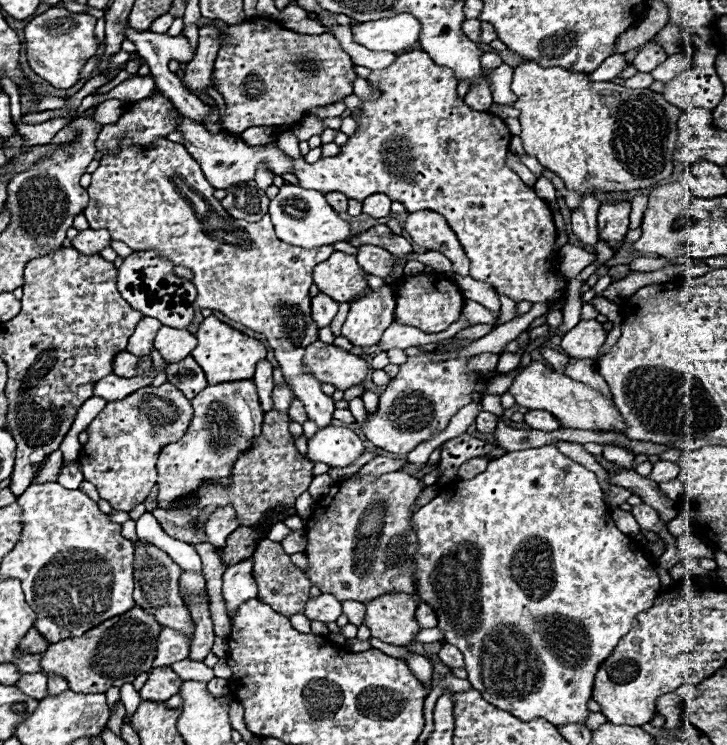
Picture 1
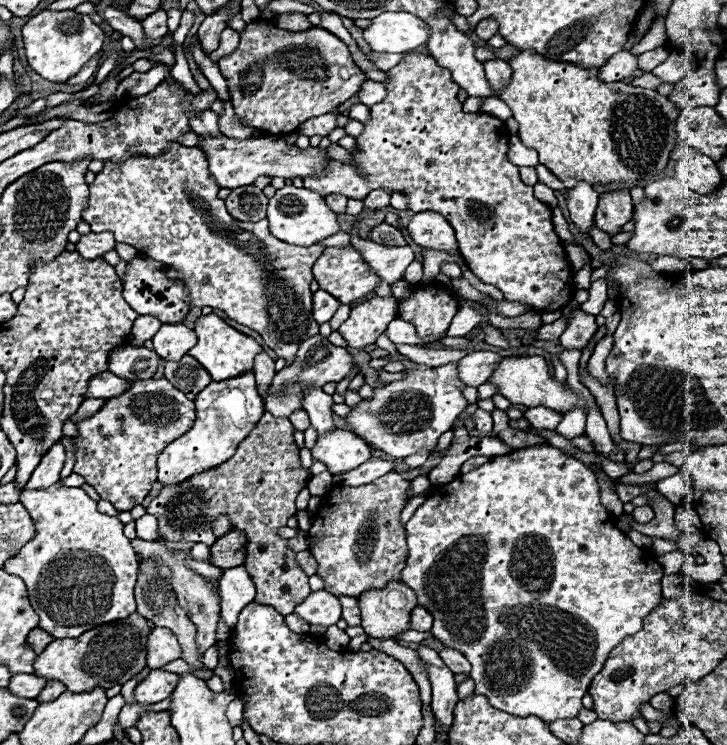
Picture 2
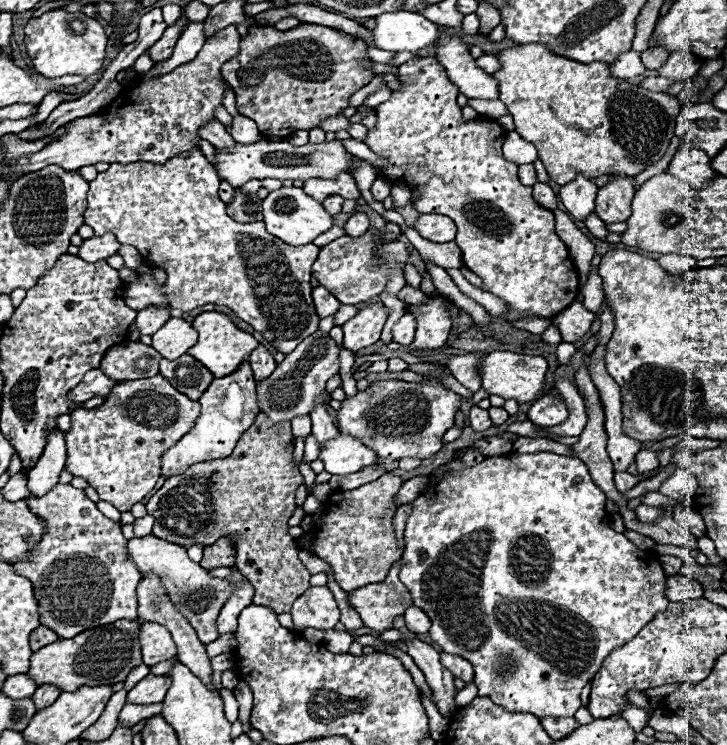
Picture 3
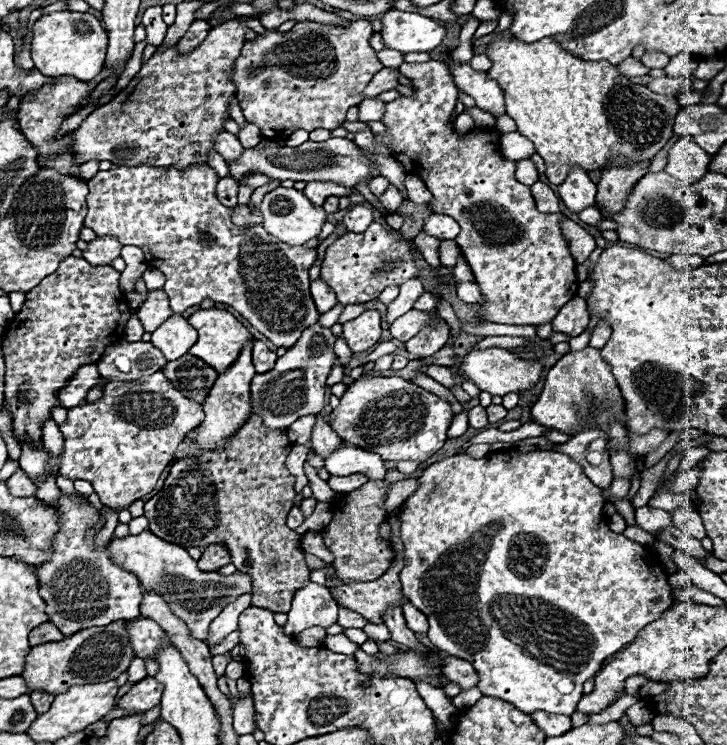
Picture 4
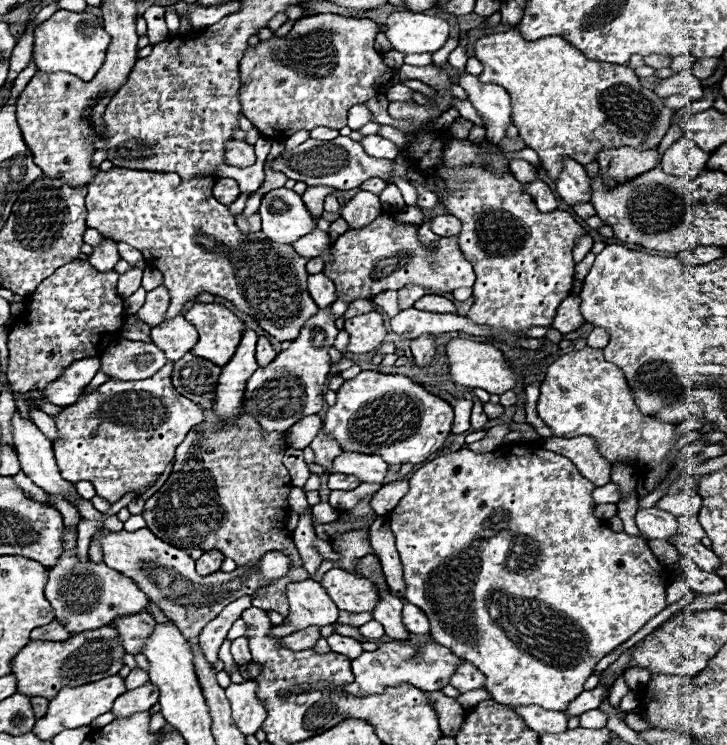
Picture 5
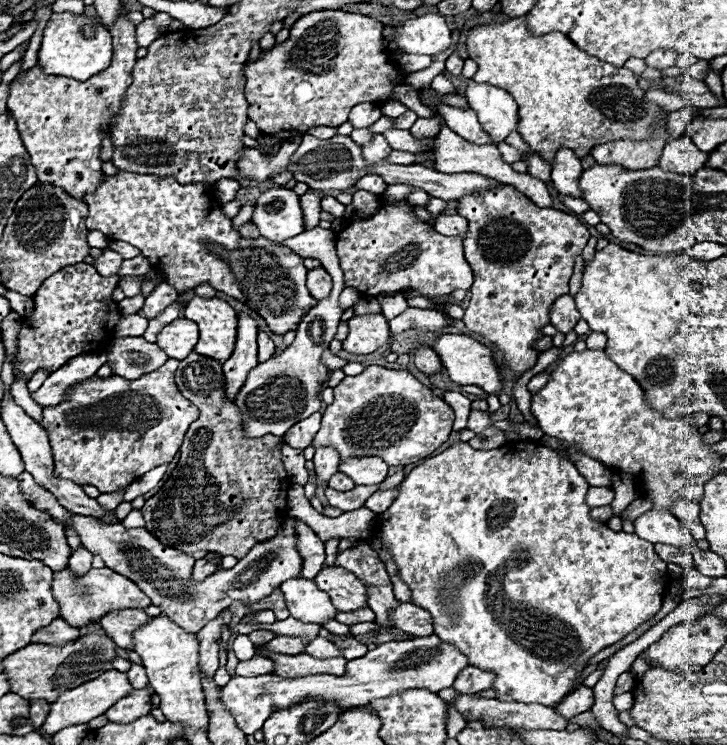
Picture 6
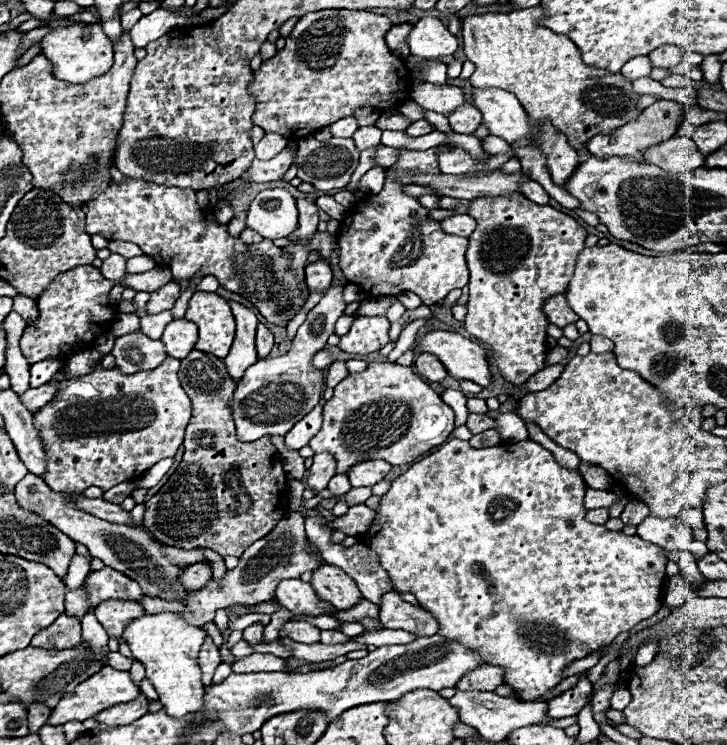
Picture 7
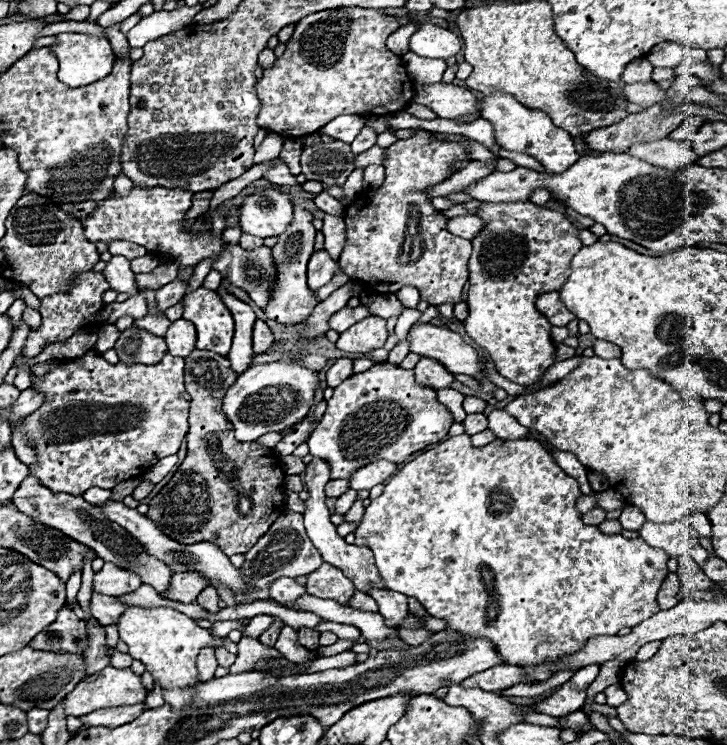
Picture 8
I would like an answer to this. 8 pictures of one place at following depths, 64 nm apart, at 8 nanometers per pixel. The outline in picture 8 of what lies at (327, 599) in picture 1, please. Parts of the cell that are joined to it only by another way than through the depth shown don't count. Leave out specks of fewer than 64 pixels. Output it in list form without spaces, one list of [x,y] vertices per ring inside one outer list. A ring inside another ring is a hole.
[[[282,576],[270,584],[270,596],[276,598],[278,602],[294,602],[302,594],[306,594],[306,588],[296,584],[294,578],[288,576]]]

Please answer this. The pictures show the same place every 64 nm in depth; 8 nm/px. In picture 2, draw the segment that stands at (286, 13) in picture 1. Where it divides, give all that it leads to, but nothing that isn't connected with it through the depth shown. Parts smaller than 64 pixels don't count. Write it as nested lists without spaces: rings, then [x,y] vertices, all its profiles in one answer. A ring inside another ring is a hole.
[[[292,12],[292,14],[278,14],[278,16],[276,16],[276,28],[300,32],[300,30],[312,28],[312,24],[306,20],[306,14],[302,14],[302,12]]]

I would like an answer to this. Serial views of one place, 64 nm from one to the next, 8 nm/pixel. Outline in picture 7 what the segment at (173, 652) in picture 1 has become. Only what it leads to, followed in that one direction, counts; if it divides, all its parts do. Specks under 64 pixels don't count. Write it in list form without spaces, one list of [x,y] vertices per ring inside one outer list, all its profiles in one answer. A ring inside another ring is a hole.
[[[104,600],[94,608],[98,622],[106,628],[110,636],[122,640],[122,630],[130,618],[140,616],[142,606],[136,602],[122,602],[122,600]]]

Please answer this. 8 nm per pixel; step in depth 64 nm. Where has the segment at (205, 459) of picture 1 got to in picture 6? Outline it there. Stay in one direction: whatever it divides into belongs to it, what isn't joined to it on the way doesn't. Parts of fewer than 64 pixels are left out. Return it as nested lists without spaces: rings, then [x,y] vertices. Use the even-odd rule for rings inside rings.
[[[236,310],[238,314],[238,336],[236,336],[236,348],[234,352],[230,354],[230,358],[222,364],[222,370],[224,370],[224,376],[226,376],[226,394],[230,400],[236,398],[236,392],[240,390],[240,386],[244,384],[244,378],[248,374],[248,370],[252,370],[252,366],[258,364],[258,358],[256,358],[256,336],[258,336],[258,326],[256,326],[256,320],[248,314],[242,314],[240,310]]]

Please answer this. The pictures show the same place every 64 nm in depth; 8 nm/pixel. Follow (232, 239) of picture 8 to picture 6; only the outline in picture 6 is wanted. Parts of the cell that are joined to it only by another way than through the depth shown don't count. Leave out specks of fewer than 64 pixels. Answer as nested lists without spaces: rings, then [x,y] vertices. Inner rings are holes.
[[[254,202],[252,204],[246,204],[240,208],[240,212],[232,218],[232,228],[240,228],[242,224],[246,224],[250,218],[252,218],[252,212],[254,212]]]

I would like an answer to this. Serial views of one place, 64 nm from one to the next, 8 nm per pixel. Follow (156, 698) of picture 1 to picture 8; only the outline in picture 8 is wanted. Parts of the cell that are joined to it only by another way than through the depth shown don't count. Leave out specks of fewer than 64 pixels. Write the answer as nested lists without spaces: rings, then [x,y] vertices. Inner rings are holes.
[[[138,704],[138,706],[116,706],[110,710],[96,710],[92,714],[80,716],[80,722],[84,726],[104,726],[104,728],[118,728],[122,724],[132,722],[146,706]]]

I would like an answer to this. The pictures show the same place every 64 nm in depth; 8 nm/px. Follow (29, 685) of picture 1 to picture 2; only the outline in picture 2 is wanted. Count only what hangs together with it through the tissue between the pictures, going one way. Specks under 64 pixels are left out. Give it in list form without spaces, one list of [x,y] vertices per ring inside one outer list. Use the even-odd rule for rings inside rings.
[[[16,674],[10,684],[8,690],[12,690],[12,694],[16,696],[24,696],[24,698],[36,698],[40,694],[40,690],[44,688],[44,678],[34,676],[34,674]]]

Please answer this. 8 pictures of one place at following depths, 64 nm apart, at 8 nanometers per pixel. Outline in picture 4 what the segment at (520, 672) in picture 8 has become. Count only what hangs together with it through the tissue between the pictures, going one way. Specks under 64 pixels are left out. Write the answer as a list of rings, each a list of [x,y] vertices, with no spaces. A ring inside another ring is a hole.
[[[456,656],[444,658],[444,670],[442,672],[446,674],[446,678],[450,682],[456,682],[462,690],[474,688],[476,682],[480,680],[478,674],[476,674],[476,670],[472,668],[472,664],[466,662],[466,660],[462,660],[462,658],[456,658]]]

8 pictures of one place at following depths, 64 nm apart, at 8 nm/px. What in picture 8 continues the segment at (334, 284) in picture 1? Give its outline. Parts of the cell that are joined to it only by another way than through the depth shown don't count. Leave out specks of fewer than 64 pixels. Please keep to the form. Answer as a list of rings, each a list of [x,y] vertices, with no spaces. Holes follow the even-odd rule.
[[[416,130],[410,138],[398,140],[386,148],[386,180],[380,188],[364,192],[354,204],[346,208],[346,244],[340,254],[340,268],[348,278],[362,280],[374,294],[394,294],[402,286],[416,286],[420,296],[430,304],[444,304],[452,300],[452,304],[462,302],[462,288],[468,280],[468,260],[472,254],[472,242],[448,232],[448,218],[440,214],[432,202],[426,188],[442,184],[450,178],[458,166],[464,168],[472,162],[472,154],[464,142],[442,142],[436,140],[428,130]]]

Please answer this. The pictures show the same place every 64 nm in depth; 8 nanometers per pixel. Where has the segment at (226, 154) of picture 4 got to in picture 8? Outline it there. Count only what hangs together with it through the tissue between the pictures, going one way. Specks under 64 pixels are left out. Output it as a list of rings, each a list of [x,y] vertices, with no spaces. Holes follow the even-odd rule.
[[[280,158],[276,160],[276,166],[264,178],[274,182],[274,184],[280,184],[280,186],[298,186],[298,188],[302,188],[302,184],[296,182],[296,176],[290,174],[290,170],[286,168],[286,164]]]

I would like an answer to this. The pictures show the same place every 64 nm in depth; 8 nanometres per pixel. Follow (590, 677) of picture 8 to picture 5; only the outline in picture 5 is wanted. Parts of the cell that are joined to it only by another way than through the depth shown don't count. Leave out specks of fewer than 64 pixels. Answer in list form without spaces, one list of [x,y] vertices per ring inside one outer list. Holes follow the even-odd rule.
[[[594,688],[594,690],[584,690],[580,696],[576,696],[570,706],[568,706],[568,712],[566,716],[580,716],[588,710],[596,710],[602,702],[602,698],[606,696],[606,688]]]

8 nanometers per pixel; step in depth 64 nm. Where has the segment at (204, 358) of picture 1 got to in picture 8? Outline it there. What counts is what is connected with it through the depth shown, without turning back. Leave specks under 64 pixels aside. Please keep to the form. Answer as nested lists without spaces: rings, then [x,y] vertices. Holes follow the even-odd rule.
[[[198,288],[184,296],[184,320],[194,322],[198,330],[196,348],[226,356],[234,338],[234,320],[222,298],[208,288]]]

